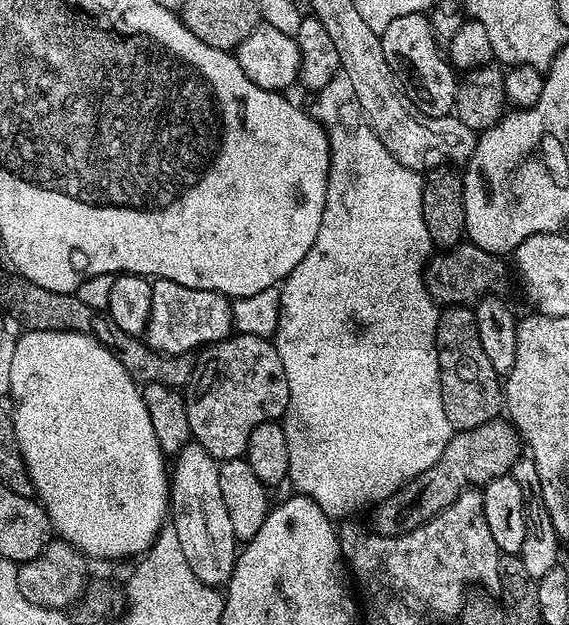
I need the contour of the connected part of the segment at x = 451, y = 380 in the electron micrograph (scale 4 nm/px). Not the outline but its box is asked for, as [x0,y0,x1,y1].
[437,306,505,431]

